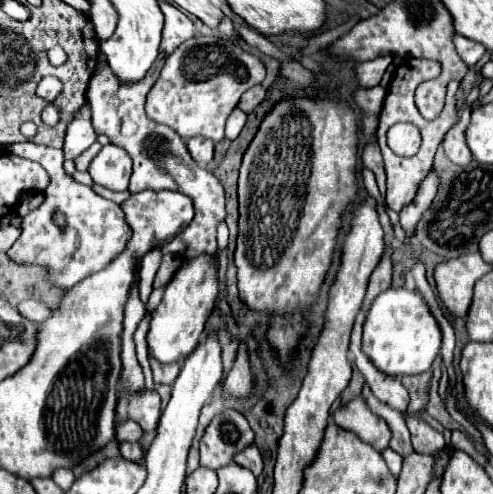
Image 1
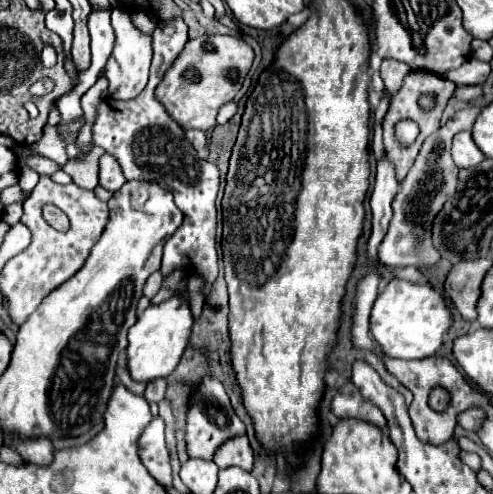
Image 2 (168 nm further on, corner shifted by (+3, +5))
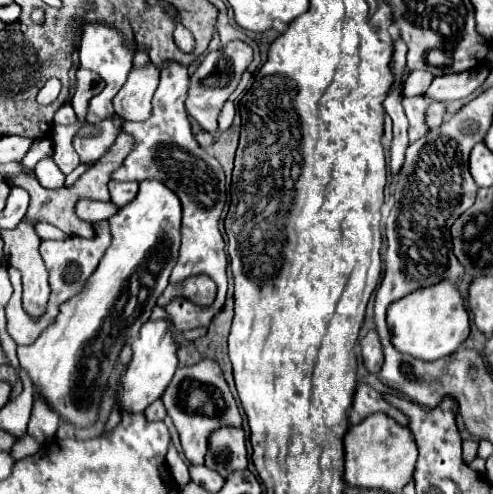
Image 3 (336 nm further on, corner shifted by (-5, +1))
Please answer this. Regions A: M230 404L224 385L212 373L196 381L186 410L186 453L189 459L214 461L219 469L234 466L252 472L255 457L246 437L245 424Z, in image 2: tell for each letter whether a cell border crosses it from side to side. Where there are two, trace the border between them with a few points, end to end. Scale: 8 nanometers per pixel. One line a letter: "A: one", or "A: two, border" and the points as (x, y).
A: two, border (245, 433), (239, 433), (226, 439), (213, 452), (213, 460)

